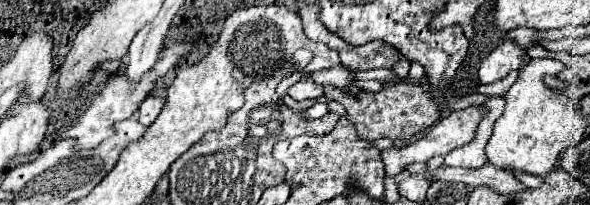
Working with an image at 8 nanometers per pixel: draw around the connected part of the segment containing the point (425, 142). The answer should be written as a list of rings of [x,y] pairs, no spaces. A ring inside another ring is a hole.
[[[474,105],[474,107],[468,107],[468,109],[460,109],[460,111],[452,111],[448,117],[440,119],[422,139],[414,141],[414,143],[408,143],[406,147],[402,149],[396,149],[392,147],[390,151],[382,151],[382,161],[386,165],[386,175],[388,177],[396,177],[400,171],[404,171],[406,165],[410,163],[426,163],[428,159],[436,157],[436,155],[446,155],[450,153],[452,149],[458,149],[460,145],[466,145],[474,139],[474,133],[478,129],[478,123],[482,121],[482,117],[486,117],[486,111],[484,111],[484,105]]]

